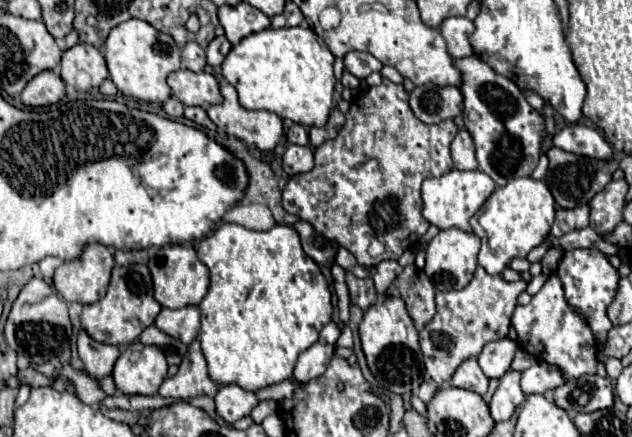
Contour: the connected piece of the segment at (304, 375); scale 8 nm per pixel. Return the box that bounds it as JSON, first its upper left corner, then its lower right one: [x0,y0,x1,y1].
[292,340,334,382]

